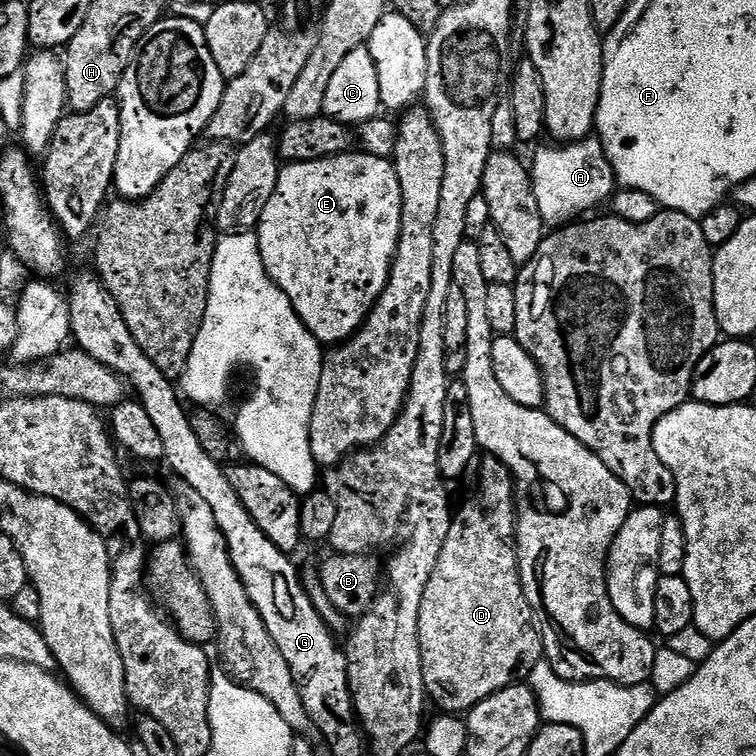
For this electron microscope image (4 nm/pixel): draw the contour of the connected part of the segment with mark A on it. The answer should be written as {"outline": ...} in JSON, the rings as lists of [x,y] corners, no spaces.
{"outline":[[[589,138],[552,147],[556,148],[538,149],[532,164],[530,160],[532,189],[545,225],[567,226],[585,214],[595,213],[599,204],[607,205],[618,185],[599,139]]]}

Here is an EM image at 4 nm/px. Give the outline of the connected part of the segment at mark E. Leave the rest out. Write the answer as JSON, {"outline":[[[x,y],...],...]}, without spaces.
{"outline":[[[353,150],[343,152],[340,156],[315,160],[314,162],[302,162],[301,164],[285,163],[280,170],[278,186],[274,186],[274,194],[270,194],[270,202],[266,202],[266,210],[262,210],[262,218],[258,225],[260,237],[260,257],[268,271],[268,277],[290,298],[298,318],[314,334],[314,338],[324,346],[339,346],[349,340],[360,325],[368,317],[368,311],[376,305],[376,299],[382,294],[382,290],[388,281],[388,275],[392,269],[392,260],[396,257],[396,247],[400,237],[402,226],[402,190],[398,182],[396,165],[392,160],[374,158],[366,150]]]}

